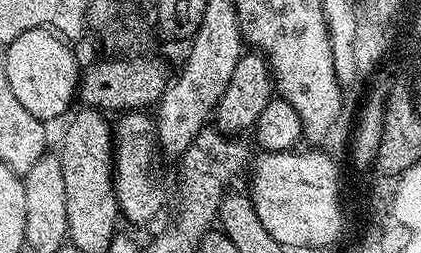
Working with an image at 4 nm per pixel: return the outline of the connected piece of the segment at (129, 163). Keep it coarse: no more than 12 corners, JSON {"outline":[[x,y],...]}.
{"outline":[[127,111],[113,125],[115,198],[135,225],[163,209],[151,178],[155,118]]}

